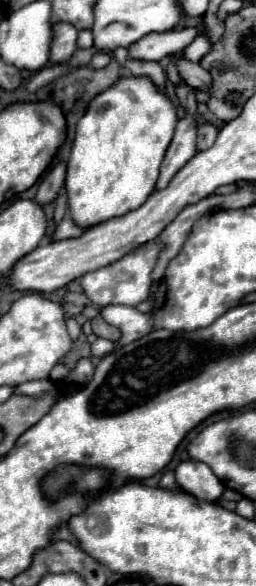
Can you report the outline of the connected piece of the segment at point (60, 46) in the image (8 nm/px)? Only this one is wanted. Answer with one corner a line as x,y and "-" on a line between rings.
56,24
52,28
52,46
50,46
50,62
66,64
76,52
76,36
78,30
70,24

